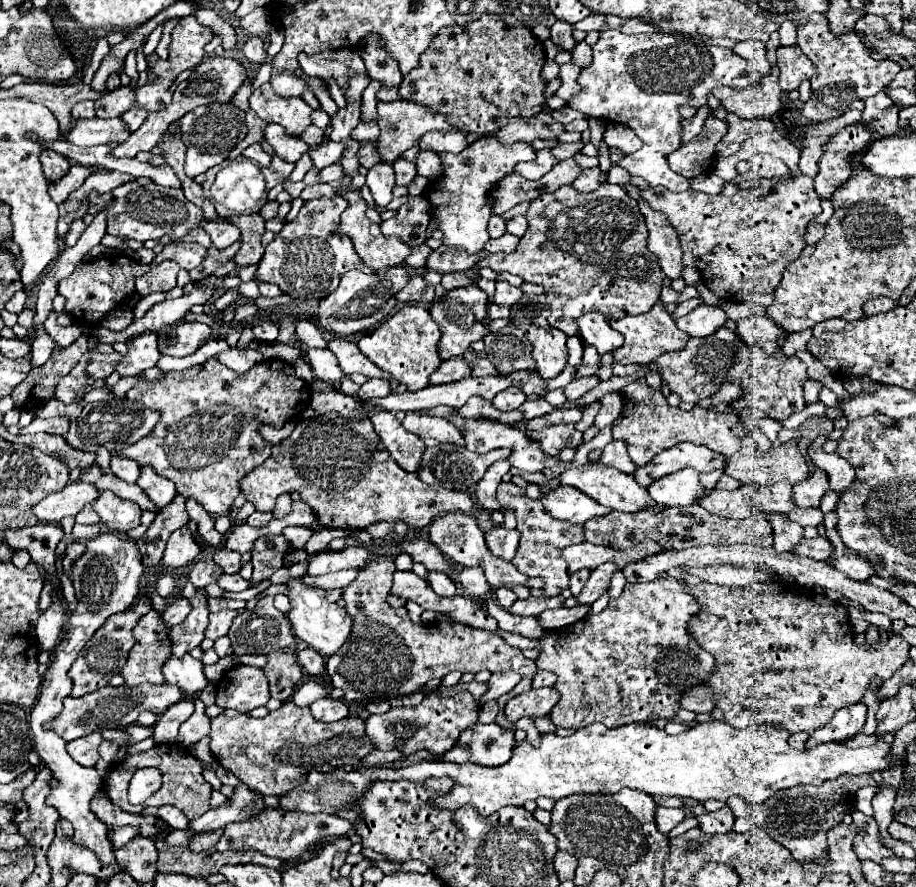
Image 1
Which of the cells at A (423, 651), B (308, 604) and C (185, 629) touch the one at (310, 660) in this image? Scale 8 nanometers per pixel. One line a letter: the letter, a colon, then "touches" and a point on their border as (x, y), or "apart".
A: touches (326, 671)
B: touches (316, 650)
C: apart

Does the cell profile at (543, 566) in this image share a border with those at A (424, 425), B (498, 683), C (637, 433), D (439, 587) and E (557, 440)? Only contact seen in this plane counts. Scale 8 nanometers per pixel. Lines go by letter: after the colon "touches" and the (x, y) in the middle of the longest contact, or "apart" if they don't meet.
A: apart
B: apart
C: apart
D: apart
E: apart

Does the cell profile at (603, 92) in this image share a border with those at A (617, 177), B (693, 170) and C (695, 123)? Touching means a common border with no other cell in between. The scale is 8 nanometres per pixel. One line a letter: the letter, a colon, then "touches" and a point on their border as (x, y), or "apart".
A: touches (624, 168)
B: touches (670, 167)
C: touches (680, 131)

